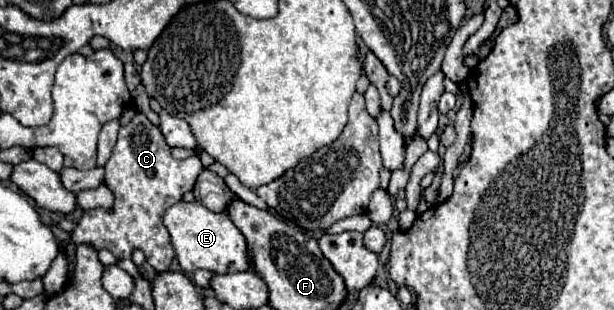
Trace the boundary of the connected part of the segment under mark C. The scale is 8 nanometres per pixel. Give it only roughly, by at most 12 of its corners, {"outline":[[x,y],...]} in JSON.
{"outline":[[142,112],[120,128],[104,182],[114,210],[84,212],[72,242],[166,272],[162,216],[194,188]]}

